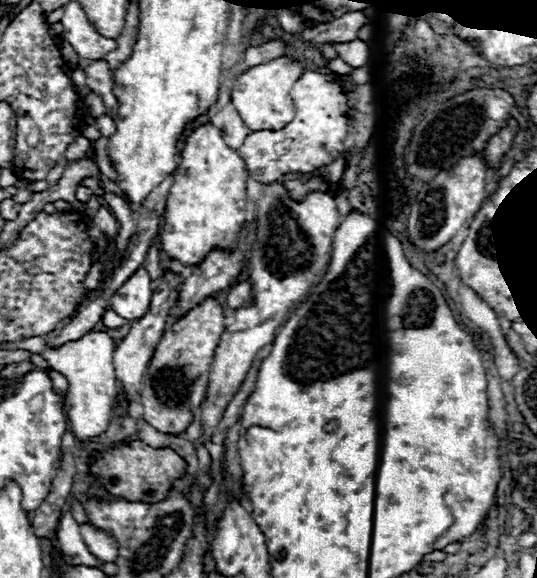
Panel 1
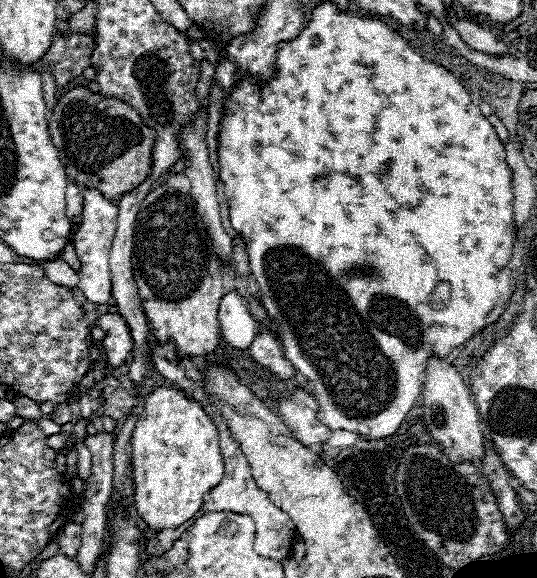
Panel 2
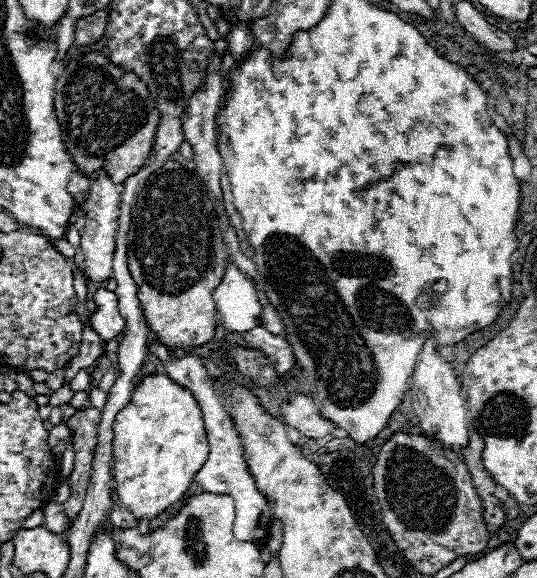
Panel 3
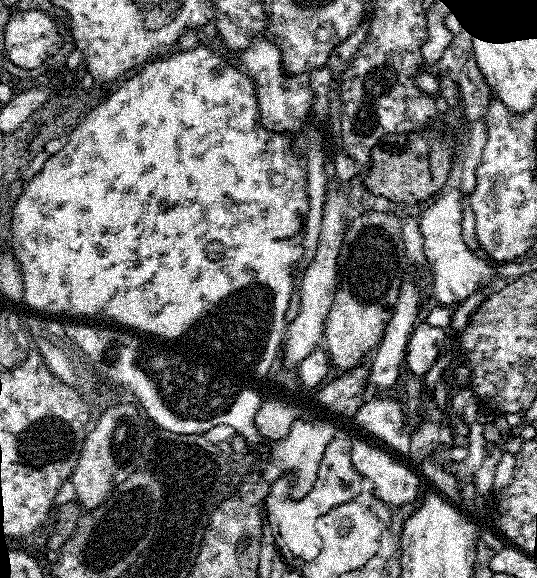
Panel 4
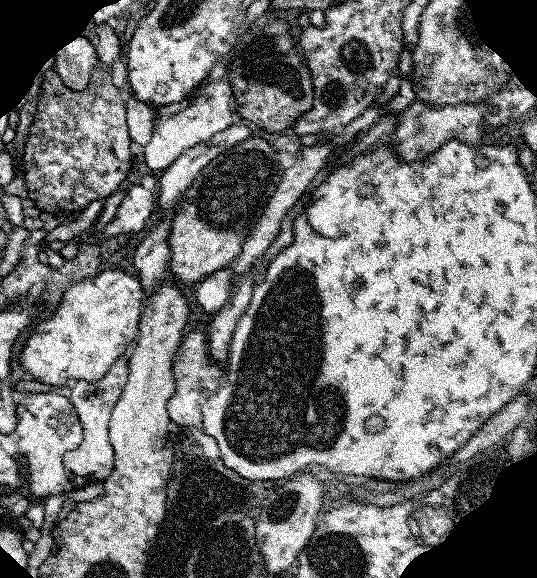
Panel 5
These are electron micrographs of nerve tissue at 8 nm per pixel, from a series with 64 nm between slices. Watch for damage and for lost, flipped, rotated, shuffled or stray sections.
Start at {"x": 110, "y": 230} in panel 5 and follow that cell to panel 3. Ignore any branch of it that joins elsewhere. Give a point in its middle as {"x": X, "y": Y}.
{"x": 106, "y": 321}

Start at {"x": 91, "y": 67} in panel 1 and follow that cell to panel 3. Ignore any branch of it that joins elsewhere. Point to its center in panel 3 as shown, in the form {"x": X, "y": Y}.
{"x": 54, "y": 516}

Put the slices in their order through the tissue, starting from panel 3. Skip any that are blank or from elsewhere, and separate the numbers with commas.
3, 2, 5, 4, 1

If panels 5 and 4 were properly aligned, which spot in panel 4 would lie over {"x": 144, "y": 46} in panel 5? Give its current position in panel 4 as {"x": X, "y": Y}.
{"x": 536, "y": 224}

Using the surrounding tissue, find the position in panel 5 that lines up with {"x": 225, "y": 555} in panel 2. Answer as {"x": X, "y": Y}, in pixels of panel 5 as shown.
{"x": 41, "y": 435}

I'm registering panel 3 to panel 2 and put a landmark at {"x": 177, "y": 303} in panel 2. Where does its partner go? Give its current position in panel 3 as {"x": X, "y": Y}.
{"x": 175, "y": 286}

